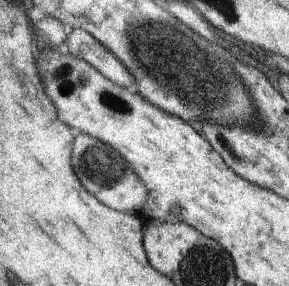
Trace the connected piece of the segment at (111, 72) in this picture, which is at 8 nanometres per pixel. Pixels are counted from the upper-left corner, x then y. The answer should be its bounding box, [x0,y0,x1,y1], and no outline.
[65,29,137,89]

